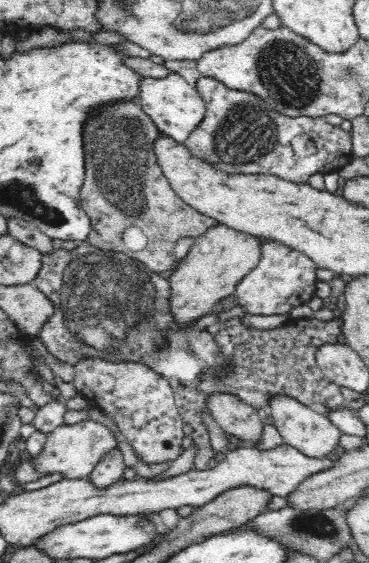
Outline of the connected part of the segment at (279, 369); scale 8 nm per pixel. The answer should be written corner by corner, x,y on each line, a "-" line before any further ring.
82,244
72,250
58,249
43,255
41,269
32,284
53,304
53,315
37,335
52,357
73,366
79,360
87,358
104,358
123,364
145,364
169,381
182,420
193,428
192,446
197,447
193,471
207,471
218,465
217,452
211,446
202,415
208,411
206,401
211,394
226,393
237,396
257,411
261,408
268,409
274,397
292,397
306,406
321,403
325,407
337,408
347,403
340,387
319,369
316,362
316,351
319,347
337,343
339,335
342,334
340,318
329,321
314,317
294,318
283,326
263,330
245,325
242,319
236,317
219,320
219,316
210,311
205,317
201,316
198,320
181,325
170,310
170,279
147,269
143,263
126,253
105,251

